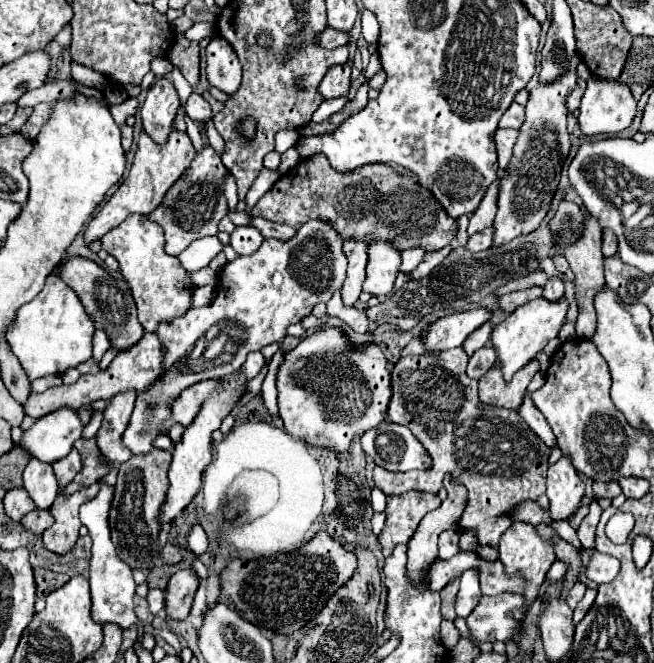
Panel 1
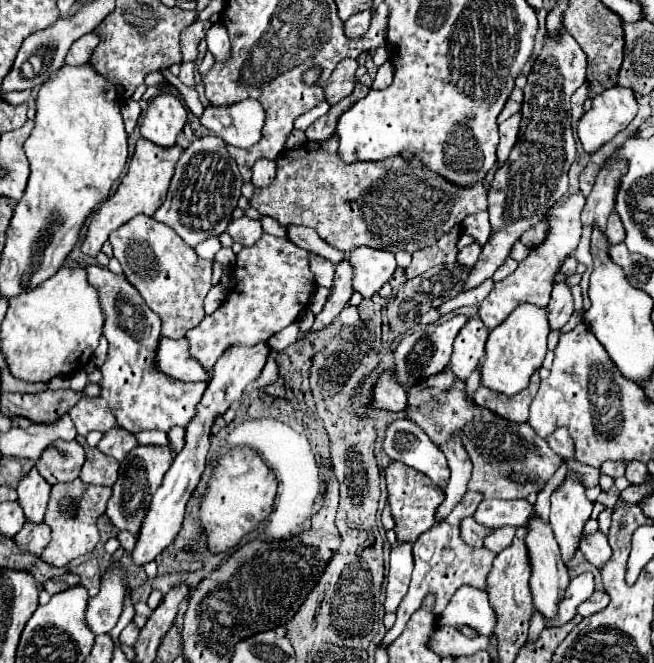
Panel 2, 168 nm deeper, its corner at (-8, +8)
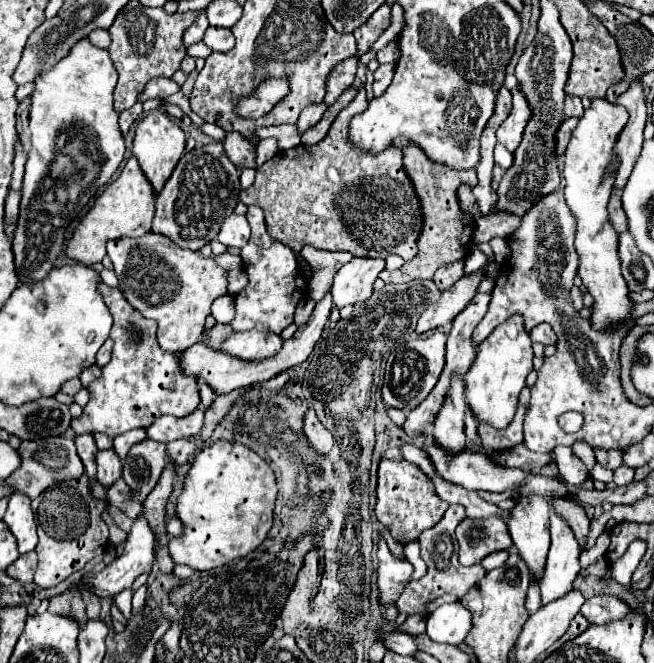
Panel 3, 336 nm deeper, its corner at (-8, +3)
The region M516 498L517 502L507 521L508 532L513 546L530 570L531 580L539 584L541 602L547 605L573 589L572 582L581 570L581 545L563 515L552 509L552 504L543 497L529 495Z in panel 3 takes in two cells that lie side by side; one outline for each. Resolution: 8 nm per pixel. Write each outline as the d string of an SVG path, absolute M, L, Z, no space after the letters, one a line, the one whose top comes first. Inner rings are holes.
M517 496L515 507L511 509L510 519L507 521L508 532L510 532L513 546L518 549L520 558L526 563L530 570L531 580L538 583L542 580L543 570L546 567L547 552L551 545L549 513L552 504L540 496Z
M555 509L549 513L549 520L551 545L542 580L538 582L543 605L569 593L573 589L572 582L581 570L582 549L570 524Z

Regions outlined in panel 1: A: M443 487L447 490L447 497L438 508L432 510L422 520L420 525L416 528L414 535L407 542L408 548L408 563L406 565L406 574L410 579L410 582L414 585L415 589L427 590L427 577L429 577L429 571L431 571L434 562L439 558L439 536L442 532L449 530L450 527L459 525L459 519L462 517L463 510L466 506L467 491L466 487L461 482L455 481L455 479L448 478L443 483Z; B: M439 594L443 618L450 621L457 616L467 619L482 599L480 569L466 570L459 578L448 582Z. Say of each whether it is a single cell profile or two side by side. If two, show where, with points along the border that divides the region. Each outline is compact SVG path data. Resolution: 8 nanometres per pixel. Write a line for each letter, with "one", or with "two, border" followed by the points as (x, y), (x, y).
A: one
B: two, border (459, 578), (454, 602), (454, 610), (457, 615)

